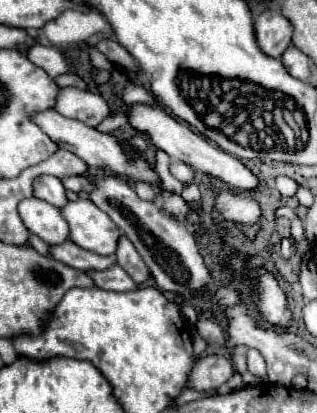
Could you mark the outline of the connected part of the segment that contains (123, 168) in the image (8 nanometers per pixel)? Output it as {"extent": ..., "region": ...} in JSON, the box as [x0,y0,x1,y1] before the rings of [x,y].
{"extent":[31,108,161,184],"region":[[[49,108],[49,110],[43,110],[43,112],[35,112],[31,114],[31,122],[35,122],[59,148],[63,150],[69,150],[73,152],[75,156],[79,156],[83,162],[87,162],[89,166],[97,166],[97,168],[107,168],[119,176],[125,176],[129,178],[131,182],[155,182],[155,184],[161,184],[159,182],[159,176],[155,174],[153,166],[141,158],[137,158],[137,154],[129,152],[121,142],[117,142],[111,134],[103,134],[79,120],[71,120],[71,118],[65,118],[61,116],[57,110]]]}

